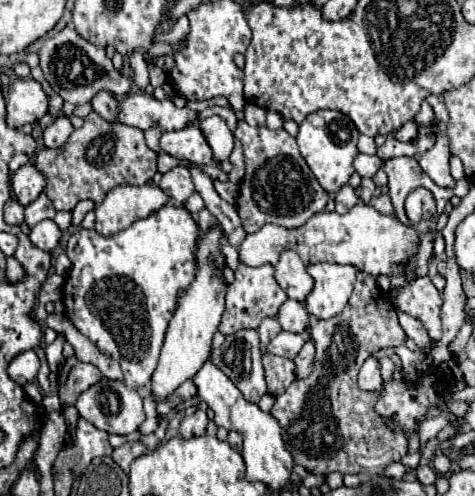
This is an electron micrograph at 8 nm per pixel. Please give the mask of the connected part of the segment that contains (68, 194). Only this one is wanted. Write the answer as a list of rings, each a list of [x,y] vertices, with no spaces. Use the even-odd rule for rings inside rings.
[[[89,112],[83,126],[69,136],[67,144],[55,150],[43,148],[35,156],[35,166],[47,178],[45,194],[53,202],[55,210],[73,210],[81,200],[101,204],[107,192],[119,184],[143,186],[151,182],[157,172],[157,152],[145,144],[143,130],[119,122],[111,124],[99,114]]]

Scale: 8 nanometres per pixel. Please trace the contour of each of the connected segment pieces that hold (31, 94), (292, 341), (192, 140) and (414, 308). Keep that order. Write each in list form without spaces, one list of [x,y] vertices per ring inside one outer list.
[[[33,78],[15,80],[9,86],[9,96],[7,96],[7,126],[21,128],[23,124],[37,122],[39,118],[43,118],[47,114],[47,104],[49,104],[49,98],[37,80],[33,80]]]
[[[309,330],[305,334],[289,334],[289,332],[279,332],[267,346],[267,350],[271,354],[283,356],[293,360],[297,356],[297,352],[303,348],[303,344],[309,340]]]
[[[197,124],[173,132],[163,132],[159,144],[161,152],[169,156],[189,160],[193,164],[215,164],[211,148],[209,144],[205,144],[205,136]]]
[[[431,257],[425,278],[417,278],[411,286],[402,290],[395,290],[394,287],[390,289],[396,298],[395,308],[419,318],[429,330],[429,336],[433,340],[441,338],[441,320],[439,320],[441,296],[431,284],[431,278],[438,274],[437,264],[438,259]]]

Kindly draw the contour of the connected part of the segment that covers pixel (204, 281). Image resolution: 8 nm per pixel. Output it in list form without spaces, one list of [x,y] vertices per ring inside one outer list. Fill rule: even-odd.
[[[219,224],[205,232],[199,232],[197,250],[195,250],[195,262],[197,262],[195,280],[185,290],[179,292],[177,308],[173,312],[173,318],[165,334],[161,358],[151,378],[153,382],[151,392],[157,398],[157,402],[173,394],[173,390],[179,384],[193,378],[211,354],[211,338],[217,332],[221,314],[225,310],[225,278],[223,274],[217,274],[225,266],[225,258],[221,252],[221,238],[223,238],[223,230]]]

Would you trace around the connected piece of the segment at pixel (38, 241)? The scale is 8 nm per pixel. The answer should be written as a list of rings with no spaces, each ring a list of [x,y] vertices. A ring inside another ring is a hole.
[[[43,220],[29,230],[29,238],[31,238],[33,246],[37,246],[45,252],[51,252],[59,244],[61,230],[53,220]]]

